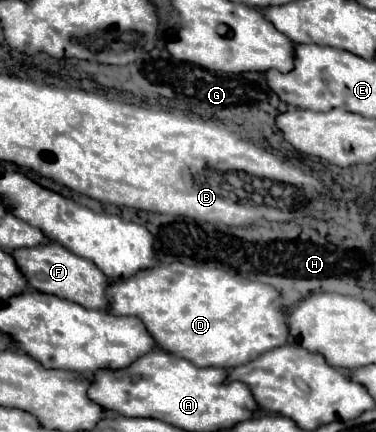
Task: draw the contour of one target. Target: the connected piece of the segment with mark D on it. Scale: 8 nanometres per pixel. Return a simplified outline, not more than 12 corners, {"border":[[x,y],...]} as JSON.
{"border":[[183,263],[107,287],[197,367],[289,343],[279,293]]}

